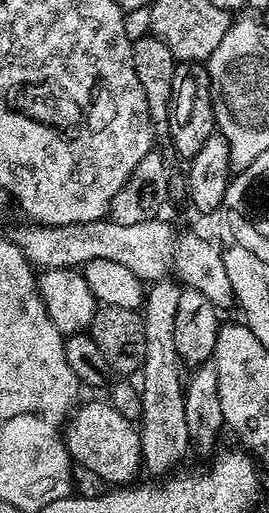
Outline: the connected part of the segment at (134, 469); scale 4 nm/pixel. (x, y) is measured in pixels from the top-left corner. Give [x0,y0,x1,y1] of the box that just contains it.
[62,400,142,487]

